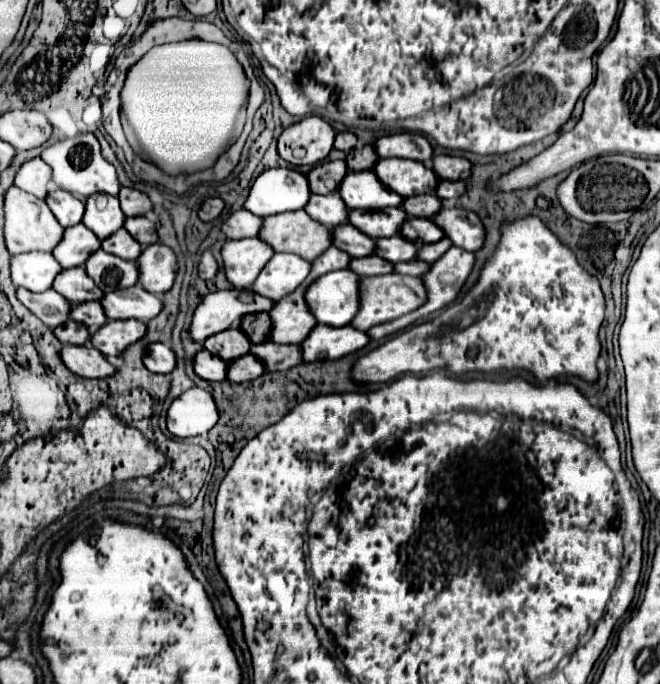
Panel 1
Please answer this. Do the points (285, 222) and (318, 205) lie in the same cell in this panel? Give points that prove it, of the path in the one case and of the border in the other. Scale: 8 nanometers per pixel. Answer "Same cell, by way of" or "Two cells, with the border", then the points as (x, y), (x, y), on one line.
Two cells, with the border (305, 210), (312, 219), (319, 221), (322, 225), (333, 228)

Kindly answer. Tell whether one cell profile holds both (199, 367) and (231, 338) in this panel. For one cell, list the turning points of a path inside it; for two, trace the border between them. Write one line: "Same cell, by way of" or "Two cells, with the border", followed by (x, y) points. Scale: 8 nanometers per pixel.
Two cells, with the border (203, 349), (206, 349), (206, 351), (209, 351), (210, 353), (217, 355), (218, 357), (221, 357), (224, 361), (227, 361), (229, 364)

